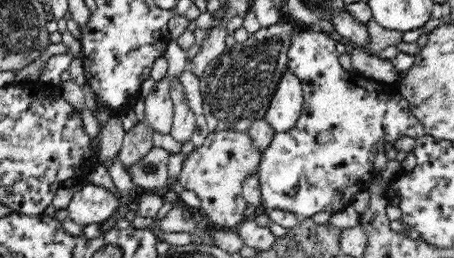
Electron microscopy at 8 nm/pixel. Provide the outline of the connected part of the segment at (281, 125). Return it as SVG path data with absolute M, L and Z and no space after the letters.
M286 68L279 81L274 96L270 98L265 119L269 121L275 132L288 132L294 128L304 104L302 81Z

